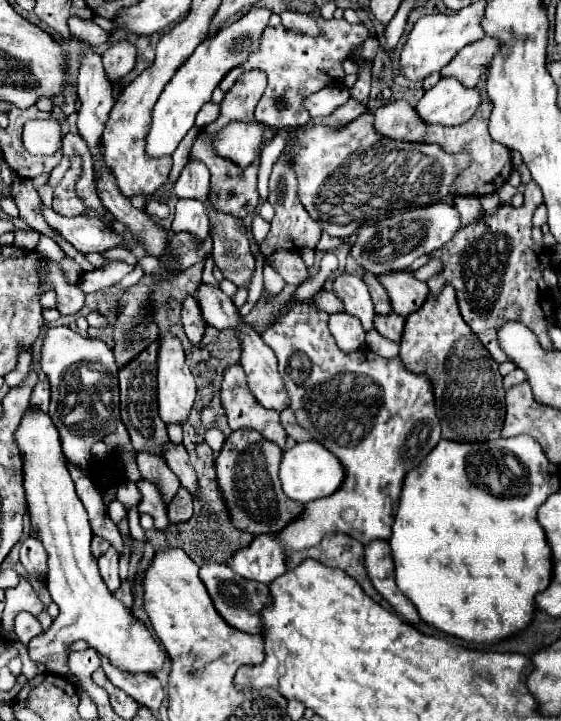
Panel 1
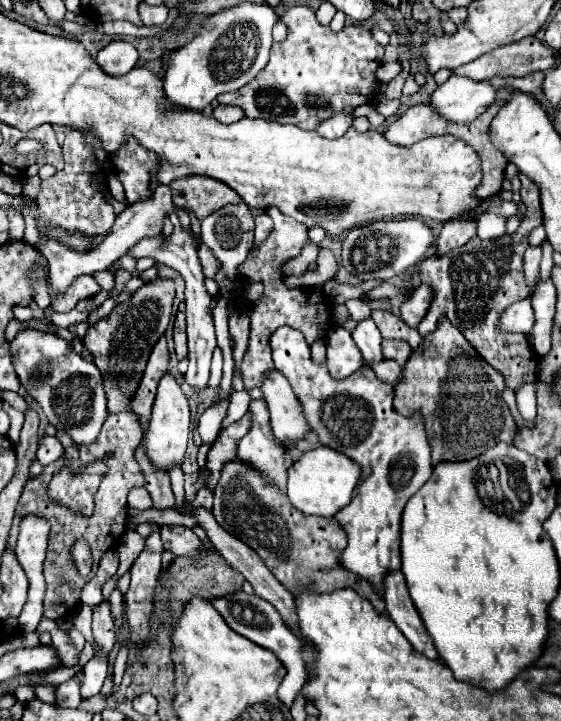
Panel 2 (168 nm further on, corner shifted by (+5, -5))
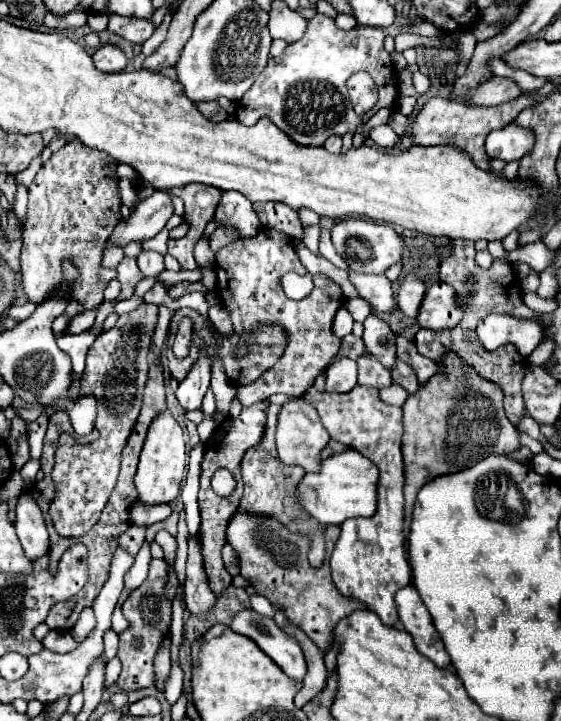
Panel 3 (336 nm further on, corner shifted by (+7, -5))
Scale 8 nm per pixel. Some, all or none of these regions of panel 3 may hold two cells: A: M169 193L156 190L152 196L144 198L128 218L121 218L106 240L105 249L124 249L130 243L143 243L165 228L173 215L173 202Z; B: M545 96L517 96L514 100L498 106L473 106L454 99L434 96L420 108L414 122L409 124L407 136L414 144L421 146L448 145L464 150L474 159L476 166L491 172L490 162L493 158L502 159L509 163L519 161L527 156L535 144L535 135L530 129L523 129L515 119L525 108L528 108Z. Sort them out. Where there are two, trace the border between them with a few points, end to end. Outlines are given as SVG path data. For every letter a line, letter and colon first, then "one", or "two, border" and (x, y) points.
A: one
B: two, border (514, 121), (495, 128), (485, 138), (485, 151), (492, 158)

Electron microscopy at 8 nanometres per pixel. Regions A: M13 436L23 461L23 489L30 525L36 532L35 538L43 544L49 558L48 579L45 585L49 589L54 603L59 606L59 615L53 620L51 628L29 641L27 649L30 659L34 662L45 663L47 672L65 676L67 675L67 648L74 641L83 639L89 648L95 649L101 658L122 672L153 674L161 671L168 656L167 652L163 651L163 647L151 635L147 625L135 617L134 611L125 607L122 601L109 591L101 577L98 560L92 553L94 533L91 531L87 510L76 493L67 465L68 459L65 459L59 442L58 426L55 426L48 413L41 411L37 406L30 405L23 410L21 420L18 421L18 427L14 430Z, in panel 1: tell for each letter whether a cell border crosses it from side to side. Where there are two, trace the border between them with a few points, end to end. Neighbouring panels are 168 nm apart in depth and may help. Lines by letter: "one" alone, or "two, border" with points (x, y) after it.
A: one

